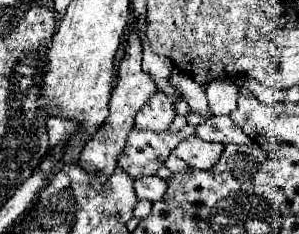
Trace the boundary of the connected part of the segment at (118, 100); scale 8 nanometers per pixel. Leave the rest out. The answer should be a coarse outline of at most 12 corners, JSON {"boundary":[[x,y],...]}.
{"boundary":[[138,23],[112,91],[110,117],[80,153],[80,167],[106,181],[134,129],[160,91],[142,71]]}

